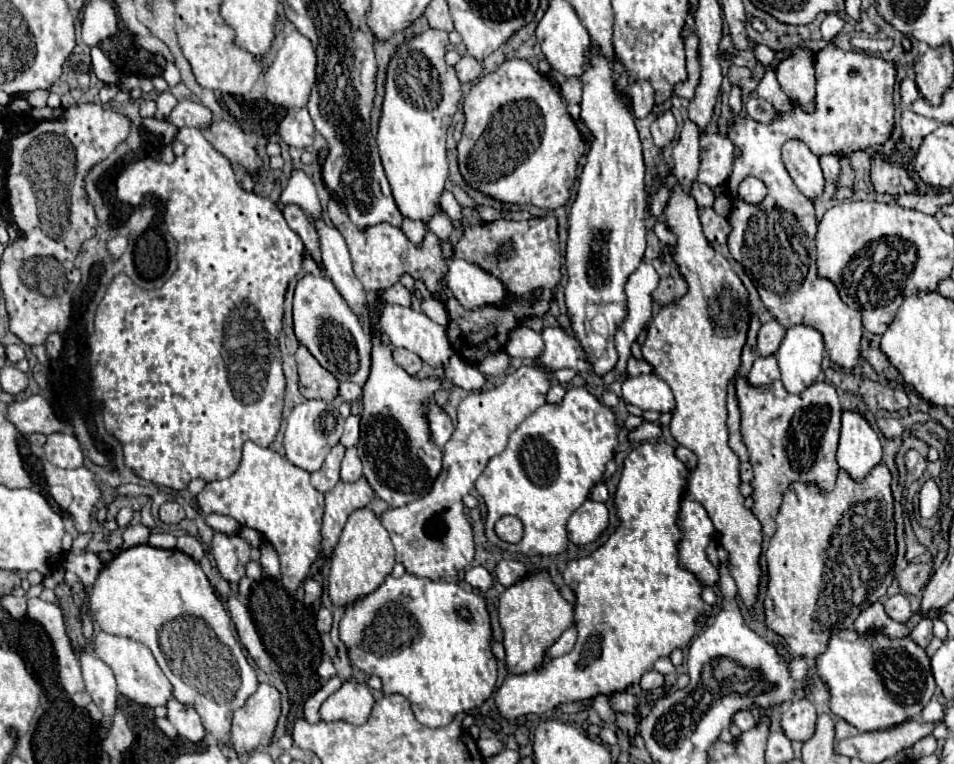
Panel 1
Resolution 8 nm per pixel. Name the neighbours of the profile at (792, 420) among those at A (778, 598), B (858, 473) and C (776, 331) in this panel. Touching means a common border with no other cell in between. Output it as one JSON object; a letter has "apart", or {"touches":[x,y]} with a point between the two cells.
{"A":{"touches":[806,484]},"B":{"touches":[838,441]},"C":{"touches":[756,340]}}

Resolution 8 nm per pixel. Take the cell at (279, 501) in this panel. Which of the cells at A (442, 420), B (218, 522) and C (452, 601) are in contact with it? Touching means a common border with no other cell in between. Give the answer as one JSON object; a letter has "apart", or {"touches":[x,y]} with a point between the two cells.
{"A":"apart","B":{"touches":[225,515]},"C":"apart"}

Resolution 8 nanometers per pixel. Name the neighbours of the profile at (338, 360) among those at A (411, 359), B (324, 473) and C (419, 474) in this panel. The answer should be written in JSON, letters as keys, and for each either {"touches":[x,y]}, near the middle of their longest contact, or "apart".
{"A":"apart","B":"apart","C":{"touches":[371,359]}}

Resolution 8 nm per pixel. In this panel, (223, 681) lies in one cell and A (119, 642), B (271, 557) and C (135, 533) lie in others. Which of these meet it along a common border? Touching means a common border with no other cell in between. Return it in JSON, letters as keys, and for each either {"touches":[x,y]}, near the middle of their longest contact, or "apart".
{"A":{"touches":[151,653]},"B":"apart","C":{"touches":[134,545]}}

